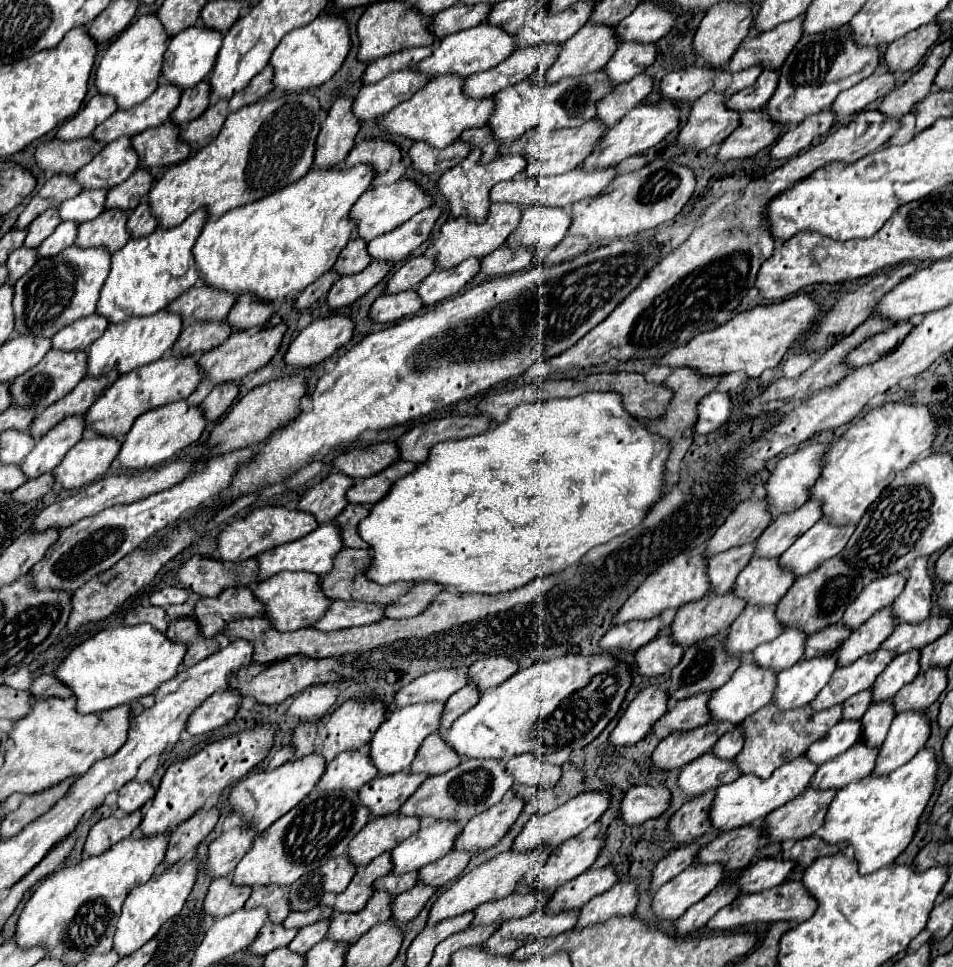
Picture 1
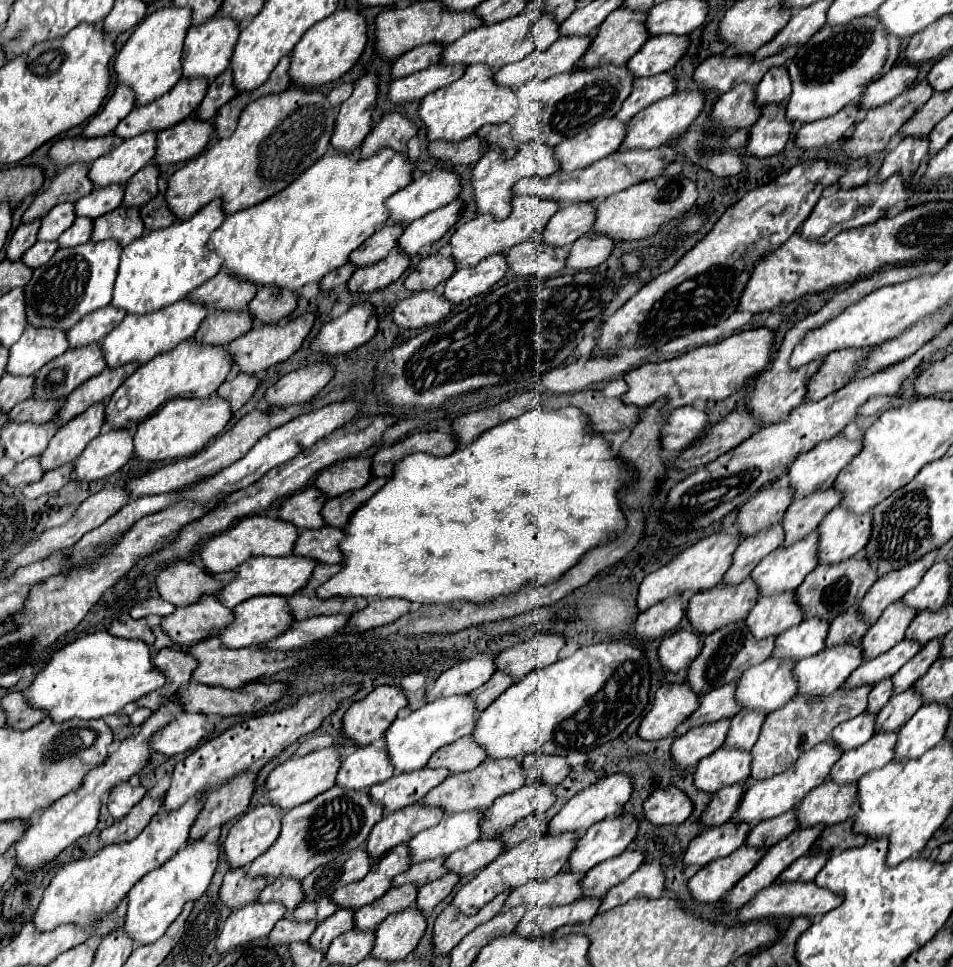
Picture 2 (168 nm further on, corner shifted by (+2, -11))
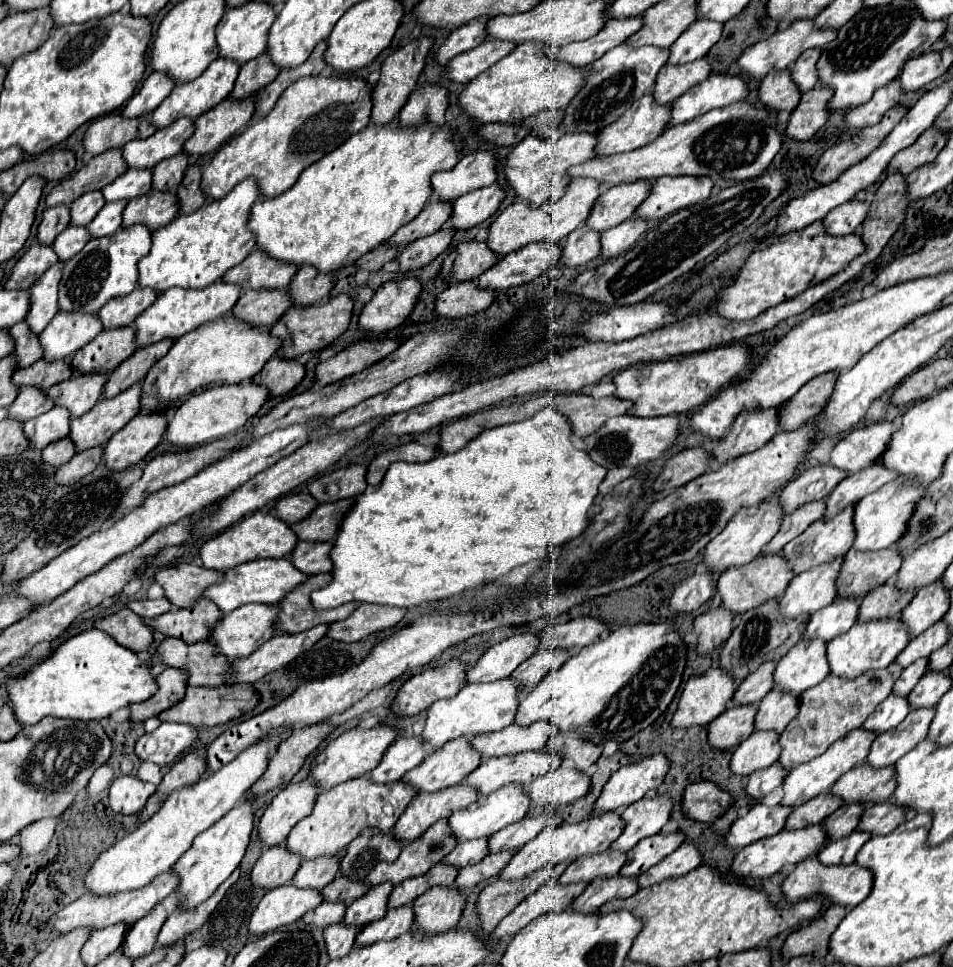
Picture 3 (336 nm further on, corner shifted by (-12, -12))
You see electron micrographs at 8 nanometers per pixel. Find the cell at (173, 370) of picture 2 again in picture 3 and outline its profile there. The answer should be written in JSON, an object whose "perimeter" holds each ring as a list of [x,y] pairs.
{"perimeter":[[[230,313],[208,321],[206,325],[194,329],[194,333],[180,337],[172,349],[148,371],[142,381],[142,407],[164,411],[170,403],[176,403],[176,399],[196,391],[198,387],[206,387],[216,381],[230,385],[252,379],[264,367],[264,363],[276,355],[278,347],[282,347],[282,341],[270,335],[270,329],[254,327]]]}

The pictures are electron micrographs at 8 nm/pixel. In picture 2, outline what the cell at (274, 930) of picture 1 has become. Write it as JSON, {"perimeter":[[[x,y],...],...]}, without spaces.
{"perimeter":[[[282,918],[276,922],[268,940],[274,948],[282,944],[292,944],[292,942],[306,942],[308,936],[314,932],[314,928],[316,924],[296,924],[292,918]]]}

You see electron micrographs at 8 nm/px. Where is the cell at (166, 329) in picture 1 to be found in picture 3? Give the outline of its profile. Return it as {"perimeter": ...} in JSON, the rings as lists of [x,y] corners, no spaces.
{"perimeter":[[[222,279],[214,281],[212,285],[208,285],[204,289],[168,289],[134,321],[138,345],[140,347],[152,345],[152,343],[158,343],[166,337],[178,339],[184,333],[194,331],[198,325],[212,321],[216,317],[222,317],[224,313],[228,313],[234,307],[234,303],[240,297],[240,291],[242,291],[240,285],[224,283]]]}

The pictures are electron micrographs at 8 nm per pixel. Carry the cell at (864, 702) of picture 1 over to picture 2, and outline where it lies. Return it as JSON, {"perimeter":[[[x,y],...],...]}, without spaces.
{"perimeter":[[[890,678],[880,680],[872,688],[872,692],[868,694],[868,708],[866,708],[866,712],[870,712],[870,714],[880,712],[886,706],[886,702],[890,700],[890,696],[892,696],[892,682],[890,682]]]}

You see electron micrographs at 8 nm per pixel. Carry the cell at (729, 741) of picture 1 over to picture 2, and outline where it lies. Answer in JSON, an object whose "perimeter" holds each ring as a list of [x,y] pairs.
{"perimeter":[[[738,712],[730,722],[730,732],[724,740],[724,748],[738,748],[742,752],[748,752],[760,734],[764,712]]]}

